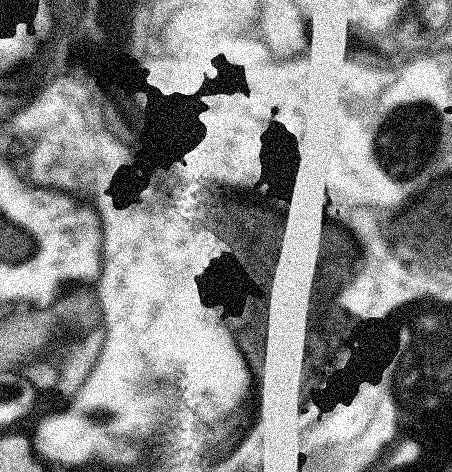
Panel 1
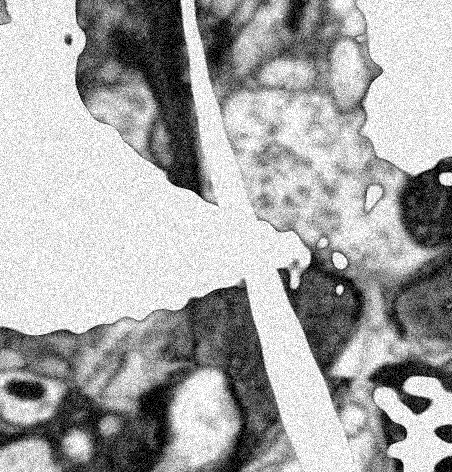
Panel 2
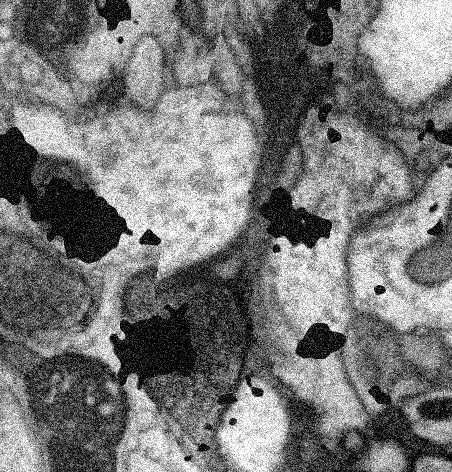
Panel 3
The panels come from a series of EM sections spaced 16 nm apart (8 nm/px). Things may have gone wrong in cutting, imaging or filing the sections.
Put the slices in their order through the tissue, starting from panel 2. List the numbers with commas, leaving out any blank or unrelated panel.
2, 3, 1

